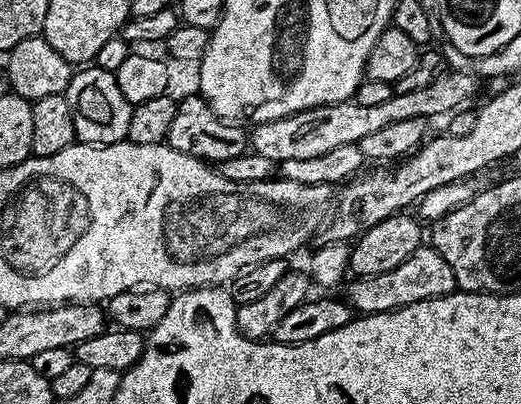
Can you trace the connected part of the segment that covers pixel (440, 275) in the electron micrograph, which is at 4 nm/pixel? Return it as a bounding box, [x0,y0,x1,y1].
[345,244,458,315]

